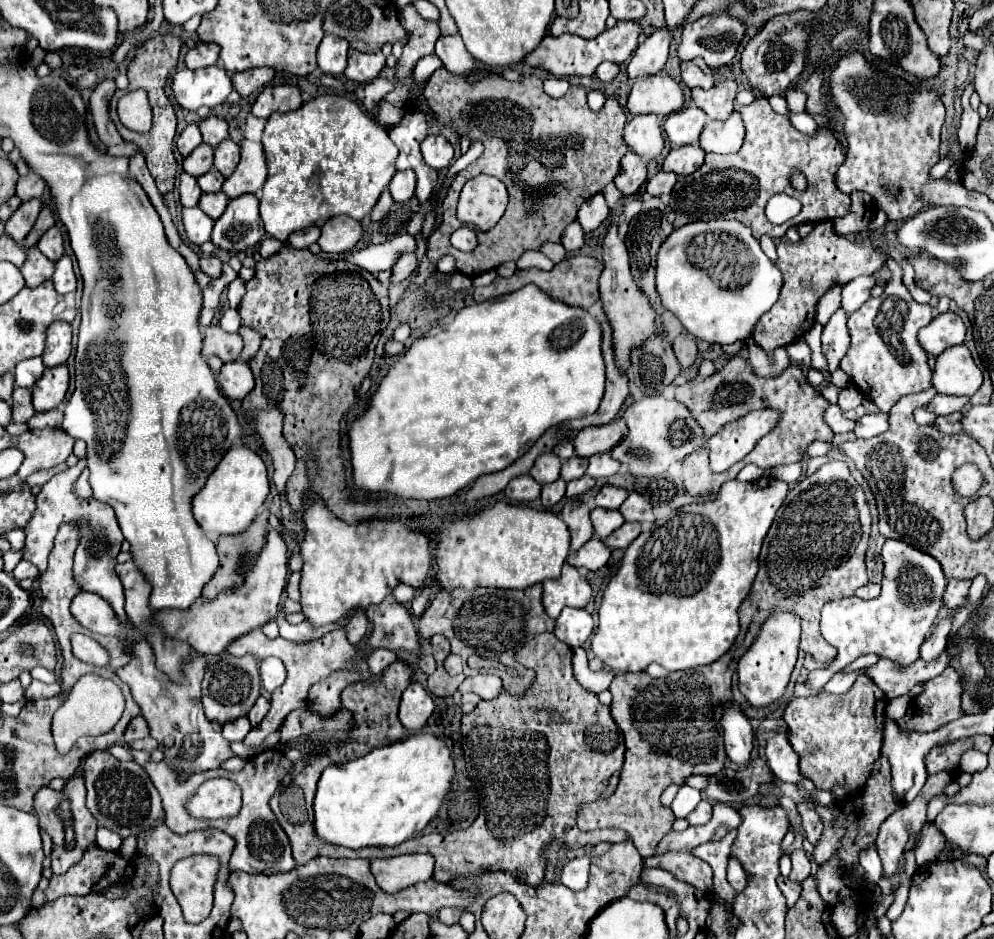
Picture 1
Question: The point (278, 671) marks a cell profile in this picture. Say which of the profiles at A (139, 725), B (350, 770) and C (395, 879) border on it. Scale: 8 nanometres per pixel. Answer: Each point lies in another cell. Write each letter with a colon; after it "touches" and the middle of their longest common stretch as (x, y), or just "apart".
A: apart
B: apart
C: apart

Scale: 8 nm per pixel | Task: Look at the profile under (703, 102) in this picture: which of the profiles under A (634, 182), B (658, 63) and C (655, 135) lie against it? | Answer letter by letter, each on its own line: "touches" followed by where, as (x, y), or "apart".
A: apart
B: apart
C: apart

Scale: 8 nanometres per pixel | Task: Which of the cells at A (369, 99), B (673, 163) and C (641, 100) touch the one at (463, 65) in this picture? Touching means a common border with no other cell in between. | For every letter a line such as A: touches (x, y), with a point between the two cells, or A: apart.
A: apart
B: apart
C: apart

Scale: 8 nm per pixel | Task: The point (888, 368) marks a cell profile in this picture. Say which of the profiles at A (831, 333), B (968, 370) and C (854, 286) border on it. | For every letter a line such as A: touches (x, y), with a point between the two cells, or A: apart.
A: touches (850, 340)
B: touches (931, 378)
C: touches (859, 308)

